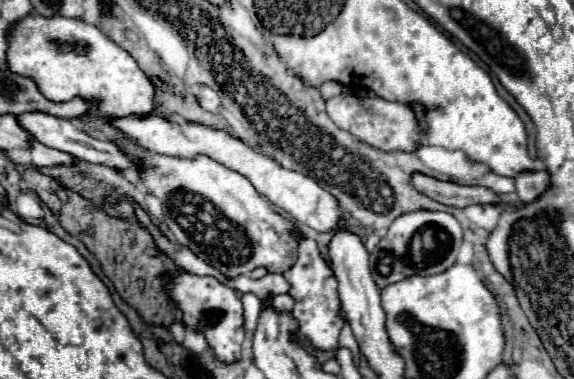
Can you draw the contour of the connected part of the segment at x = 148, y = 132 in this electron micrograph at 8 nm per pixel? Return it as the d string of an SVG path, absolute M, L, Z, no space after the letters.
M158 116L122 118L114 124L126 136L134 138L134 142L138 142L142 148L148 148L152 152L170 154L178 158L196 158L198 154L206 154L214 158L216 162L222 162L224 166L246 176L260 194L264 194L272 204L288 212L300 226L308 226L316 232L332 232L334 226L338 224L338 218L342 216L342 210L338 202L334 202L334 196L326 194L326 190L322 190L312 178L306 178L304 174L294 174L292 170L282 170L278 162L274 162L272 158L266 158L264 154L258 154L256 150L248 148L242 140L236 140L222 130L186 122L186 120L180 120L178 116L172 116L170 120L164 120Z

